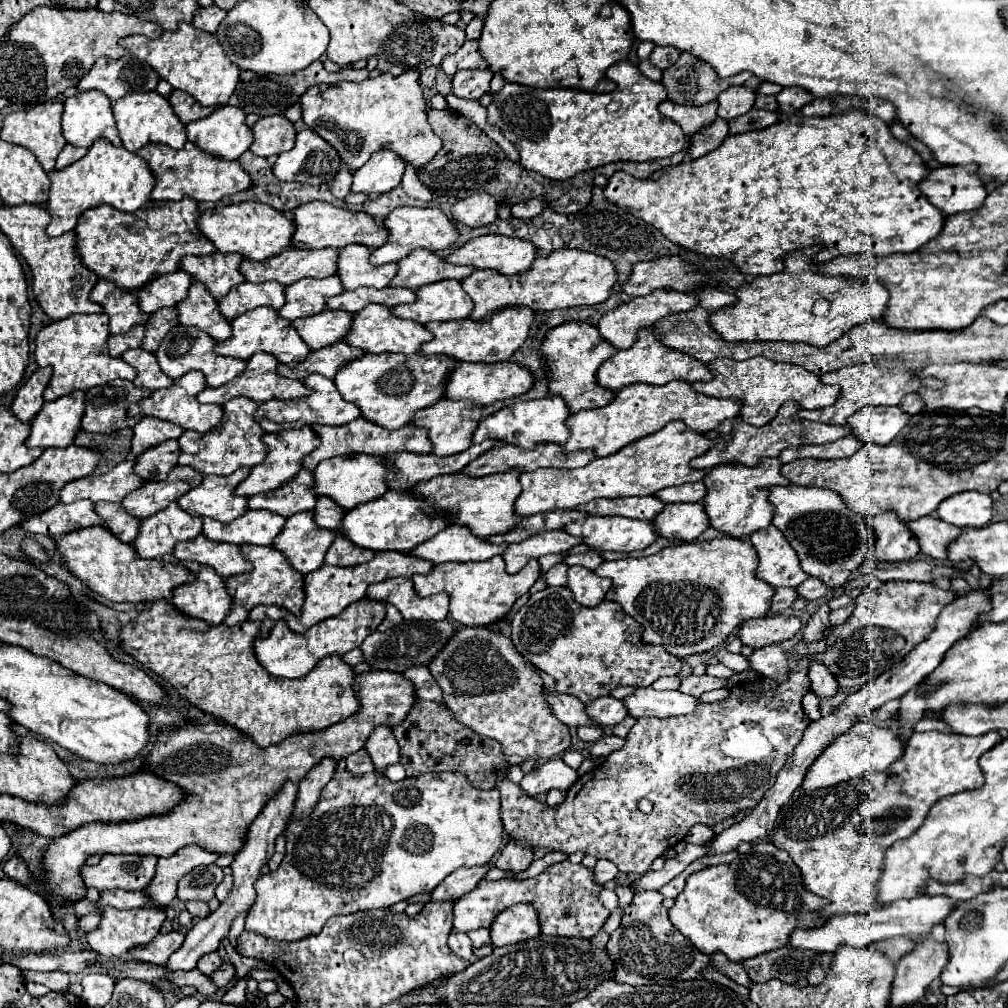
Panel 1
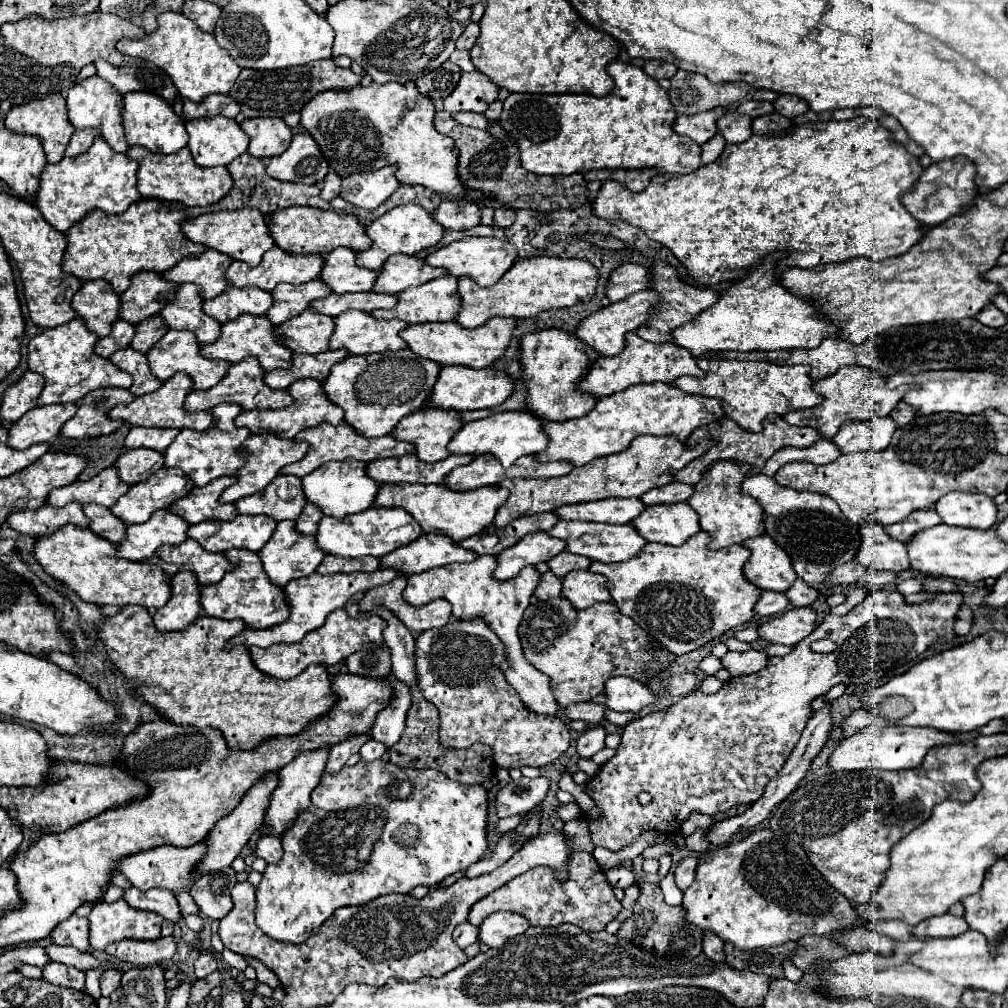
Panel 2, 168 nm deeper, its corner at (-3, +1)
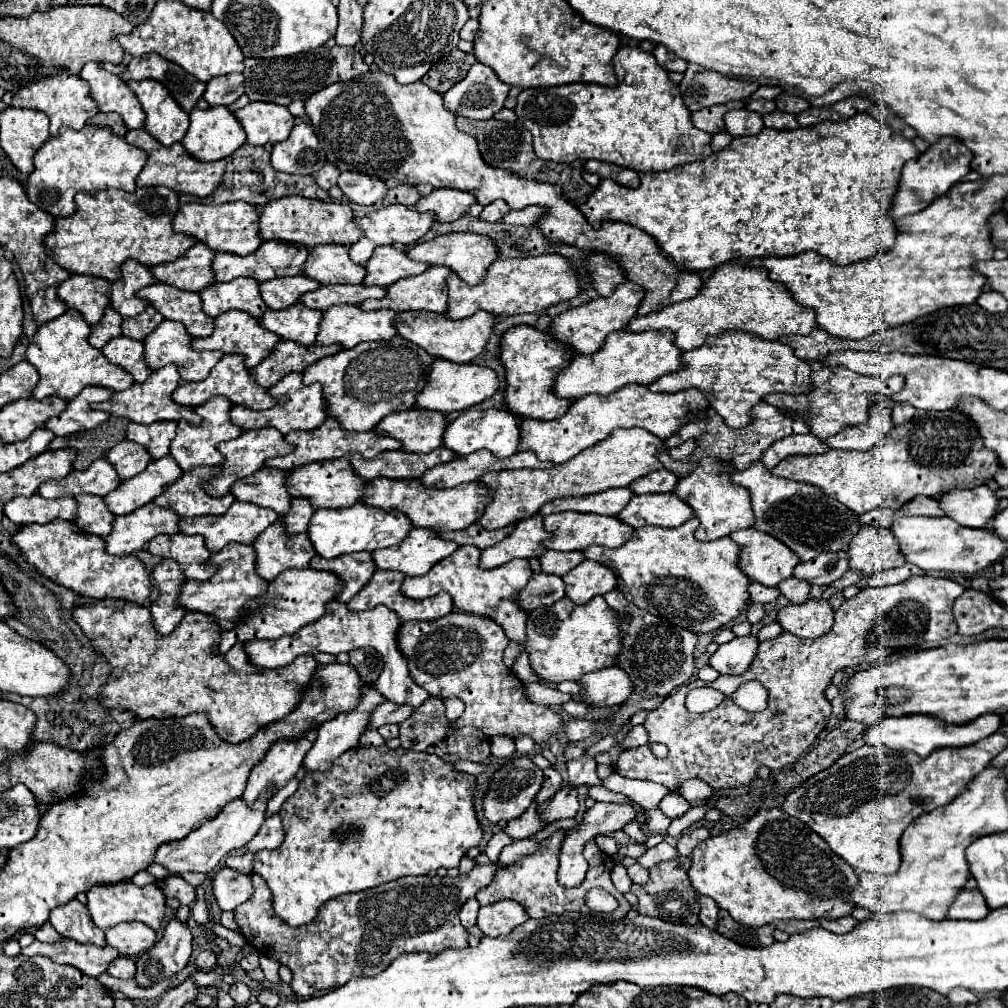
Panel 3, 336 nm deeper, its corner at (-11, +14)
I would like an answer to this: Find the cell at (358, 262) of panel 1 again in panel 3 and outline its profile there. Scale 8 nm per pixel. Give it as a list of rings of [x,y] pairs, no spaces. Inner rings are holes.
[[[329,244],[309,250],[309,258],[303,266],[303,274],[321,284],[361,284],[365,278],[365,266],[355,264],[349,258],[349,246]]]

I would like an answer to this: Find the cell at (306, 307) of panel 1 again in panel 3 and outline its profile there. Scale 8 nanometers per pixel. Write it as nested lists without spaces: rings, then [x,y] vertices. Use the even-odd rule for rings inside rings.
[[[293,276],[293,278],[273,278],[267,282],[261,282],[261,296],[265,304],[273,310],[281,310],[287,306],[293,306],[299,302],[299,296],[311,290],[317,290],[321,284],[313,282],[305,276]]]

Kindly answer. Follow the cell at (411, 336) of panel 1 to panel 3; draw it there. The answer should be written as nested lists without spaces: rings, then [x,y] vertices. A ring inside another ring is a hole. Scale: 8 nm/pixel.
[[[331,306],[325,310],[321,328],[317,334],[319,346],[341,344],[343,348],[353,348],[359,342],[391,340],[397,336],[393,326],[393,310],[361,310],[359,306]]]

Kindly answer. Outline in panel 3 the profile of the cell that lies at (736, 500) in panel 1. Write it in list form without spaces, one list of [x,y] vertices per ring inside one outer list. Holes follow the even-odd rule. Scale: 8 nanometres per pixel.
[[[701,458],[699,466],[689,476],[679,478],[675,494],[695,510],[695,516],[701,522],[695,530],[697,540],[717,540],[735,530],[753,526],[749,492],[743,486],[733,486],[731,474],[731,470],[725,470],[725,462],[717,462],[717,458]]]

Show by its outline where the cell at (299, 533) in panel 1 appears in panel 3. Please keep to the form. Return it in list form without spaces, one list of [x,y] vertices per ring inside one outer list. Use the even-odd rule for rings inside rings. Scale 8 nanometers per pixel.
[[[283,520],[271,524],[255,542],[257,574],[275,580],[287,568],[307,568],[317,554],[307,534],[289,534]]]

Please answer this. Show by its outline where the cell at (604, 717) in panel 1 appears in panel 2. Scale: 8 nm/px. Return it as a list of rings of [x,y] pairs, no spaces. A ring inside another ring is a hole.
[[[575,703],[575,705],[565,707],[563,713],[565,713],[567,719],[583,719],[589,725],[605,723],[605,719],[603,719],[605,707],[603,705],[595,705],[595,703]]]

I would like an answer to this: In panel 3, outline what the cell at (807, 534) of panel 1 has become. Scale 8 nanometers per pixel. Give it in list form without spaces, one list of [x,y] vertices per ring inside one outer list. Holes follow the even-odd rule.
[[[753,462],[743,472],[733,472],[733,484],[745,486],[749,490],[755,512],[755,528],[779,538],[801,558],[801,562],[809,562],[821,552],[847,550],[849,542],[861,528],[859,516],[841,502],[831,500],[821,488],[777,478],[761,462]]]

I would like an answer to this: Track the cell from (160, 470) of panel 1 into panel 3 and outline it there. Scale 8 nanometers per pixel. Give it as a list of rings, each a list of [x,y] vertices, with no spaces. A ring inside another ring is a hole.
[[[123,440],[117,446],[113,446],[107,452],[107,460],[117,468],[117,474],[123,480],[137,476],[151,462],[149,452],[143,446],[137,446],[135,442],[129,442],[129,440]]]

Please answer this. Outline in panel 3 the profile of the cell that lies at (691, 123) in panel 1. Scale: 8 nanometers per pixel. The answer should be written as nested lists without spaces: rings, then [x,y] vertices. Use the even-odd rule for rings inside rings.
[[[737,100],[737,102],[725,102],[725,106],[713,106],[709,110],[697,110],[697,114],[691,114],[691,122],[693,126],[697,126],[699,130],[705,130],[707,134],[717,134],[725,130],[725,122],[723,122],[725,112],[733,108],[743,108],[743,106],[745,104]]]

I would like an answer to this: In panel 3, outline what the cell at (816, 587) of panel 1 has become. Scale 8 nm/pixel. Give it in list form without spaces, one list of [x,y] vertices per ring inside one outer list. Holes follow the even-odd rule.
[[[787,578],[785,582],[779,582],[777,588],[781,590],[783,596],[789,598],[789,602],[805,602],[809,598],[809,592],[811,592],[811,586],[807,582],[801,582],[797,578]]]

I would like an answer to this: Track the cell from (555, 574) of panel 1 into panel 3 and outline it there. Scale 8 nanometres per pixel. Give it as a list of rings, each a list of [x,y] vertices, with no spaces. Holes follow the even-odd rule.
[[[539,572],[539,574],[531,576],[529,584],[517,596],[517,602],[521,608],[531,612],[537,606],[549,606],[549,604],[561,600],[563,596],[565,596],[565,582],[561,578],[557,578],[555,574]]]

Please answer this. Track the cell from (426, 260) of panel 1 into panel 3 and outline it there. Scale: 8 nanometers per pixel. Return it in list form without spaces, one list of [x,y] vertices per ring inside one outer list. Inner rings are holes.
[[[379,246],[371,260],[365,264],[367,276],[365,284],[367,286],[391,286],[401,278],[421,274],[425,268],[425,262],[411,262],[407,252],[397,250],[395,246]]]

